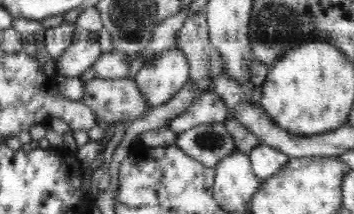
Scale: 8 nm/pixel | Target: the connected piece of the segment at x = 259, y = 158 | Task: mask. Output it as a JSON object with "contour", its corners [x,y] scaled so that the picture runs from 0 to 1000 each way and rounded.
{"contour":[[[734,673],[706,710],[703,743],[712,799],[746,855],[757,832],[785,818],[822,738],[780,692]]]}

